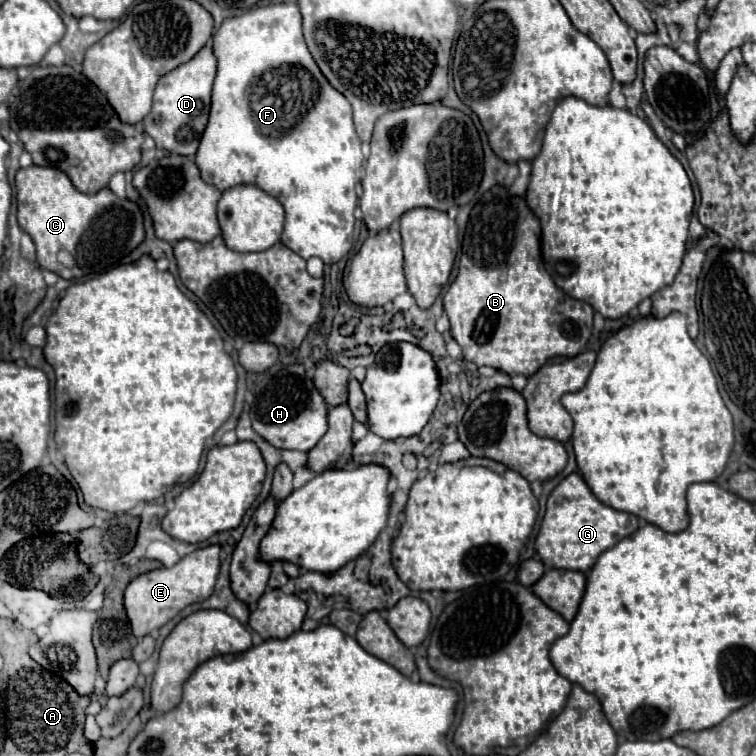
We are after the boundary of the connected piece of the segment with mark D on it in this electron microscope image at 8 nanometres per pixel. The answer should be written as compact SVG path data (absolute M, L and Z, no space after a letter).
M207 42L189 62L165 74L153 94L153 108L145 116L145 132L155 140L157 148L177 152L181 156L195 156L201 134L207 126L211 88L217 74L217 58L213 54L211 42Z

